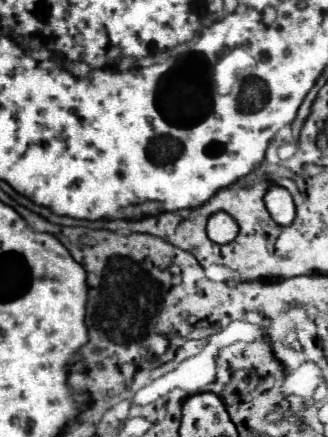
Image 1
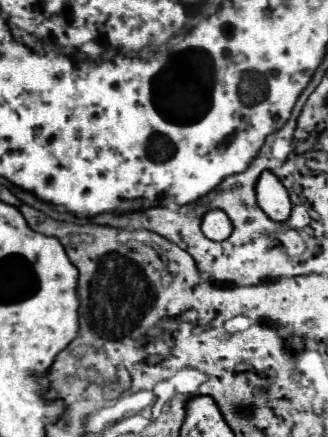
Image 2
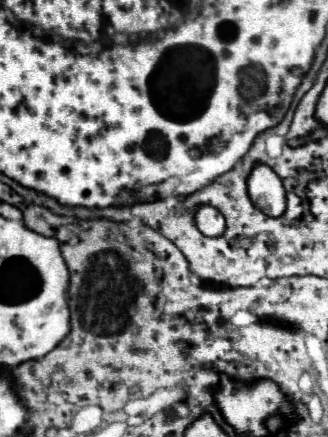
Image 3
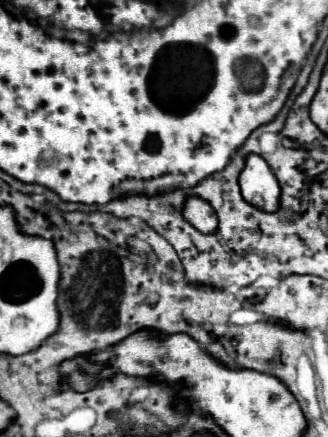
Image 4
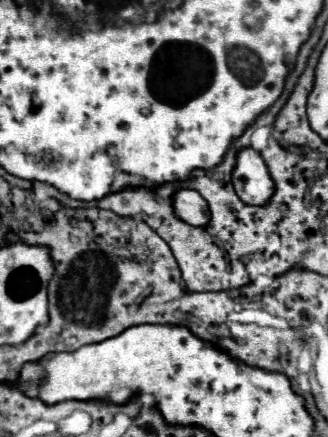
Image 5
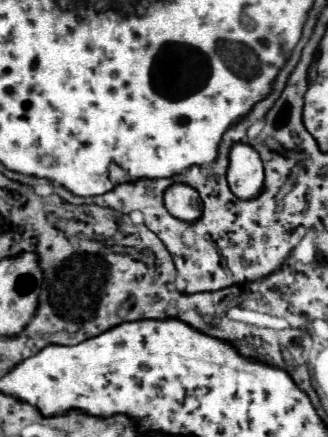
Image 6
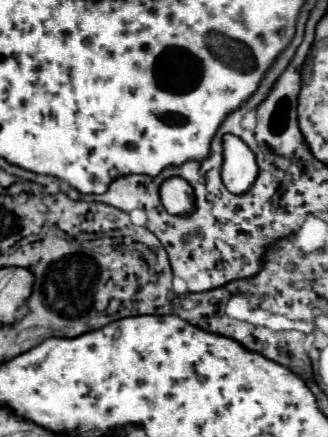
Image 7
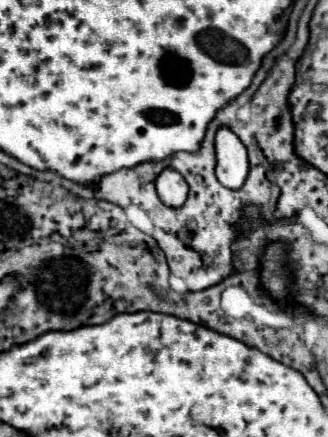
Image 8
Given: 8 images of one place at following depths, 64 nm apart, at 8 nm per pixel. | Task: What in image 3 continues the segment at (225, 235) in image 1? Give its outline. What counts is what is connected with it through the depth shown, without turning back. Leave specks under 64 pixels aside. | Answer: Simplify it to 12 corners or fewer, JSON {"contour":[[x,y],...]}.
{"contour":[[200,206],[196,226],[204,236],[226,232],[224,216],[212,206]]}

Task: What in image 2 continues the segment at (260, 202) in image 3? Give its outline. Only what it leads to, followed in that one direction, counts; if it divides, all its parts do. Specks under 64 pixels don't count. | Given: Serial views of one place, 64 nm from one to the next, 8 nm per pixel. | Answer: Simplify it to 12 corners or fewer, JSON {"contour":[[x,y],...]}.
{"contour":[[262,172],[256,192],[274,222],[292,212],[288,190],[272,172]]}

